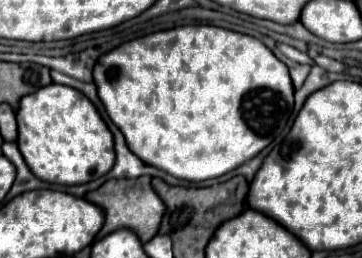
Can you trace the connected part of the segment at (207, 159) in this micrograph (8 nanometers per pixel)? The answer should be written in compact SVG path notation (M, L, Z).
M190 24L190 26L176 26L170 30L162 30L162 32L154 32L142 38L134 38L130 42L120 44L118 48L102 54L94 66L94 84L98 88L98 96L110 116L110 120L120 128L120 132L126 138L128 148L146 164L156 166L176 178L182 180L190 180L190 182L202 182L208 178L218 178L234 168L238 168L240 164L248 162L250 158L254 158L258 152L262 152L286 126L286 120L292 112L294 106L294 86L288 74L286 64L282 64L258 38L228 30L226 28L218 28L218 26L208 26L208 24Z

